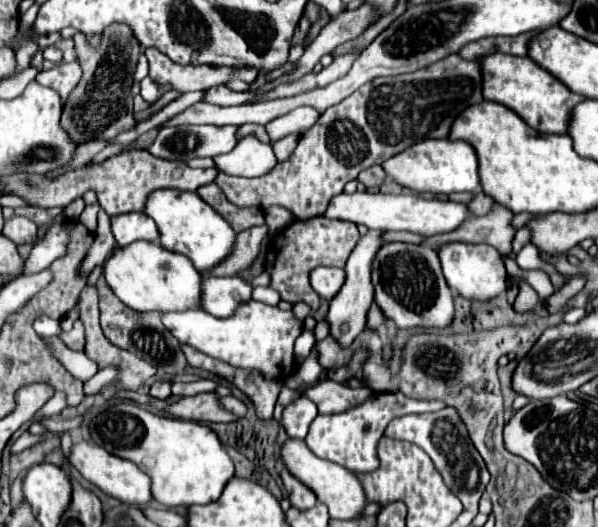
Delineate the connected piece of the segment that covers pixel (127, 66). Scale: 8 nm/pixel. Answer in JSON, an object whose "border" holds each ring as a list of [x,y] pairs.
{"border":[[[112,23],[102,31],[100,47],[92,47],[84,33],[74,35],[78,63],[84,71],[82,83],[72,91],[66,107],[62,109],[62,127],[78,143],[86,139],[114,139],[124,131],[130,131],[136,121],[132,117],[132,83],[142,45],[134,37],[132,29],[124,23]]]}

